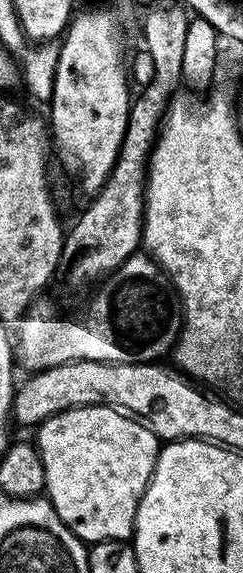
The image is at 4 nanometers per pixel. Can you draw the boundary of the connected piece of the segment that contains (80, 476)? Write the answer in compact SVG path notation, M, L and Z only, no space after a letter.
M86 406L54 414L35 429L34 443L44 467L44 492L58 518L89 545L100 540L128 540L136 527L138 502L146 490L162 441L139 420L119 408Z

